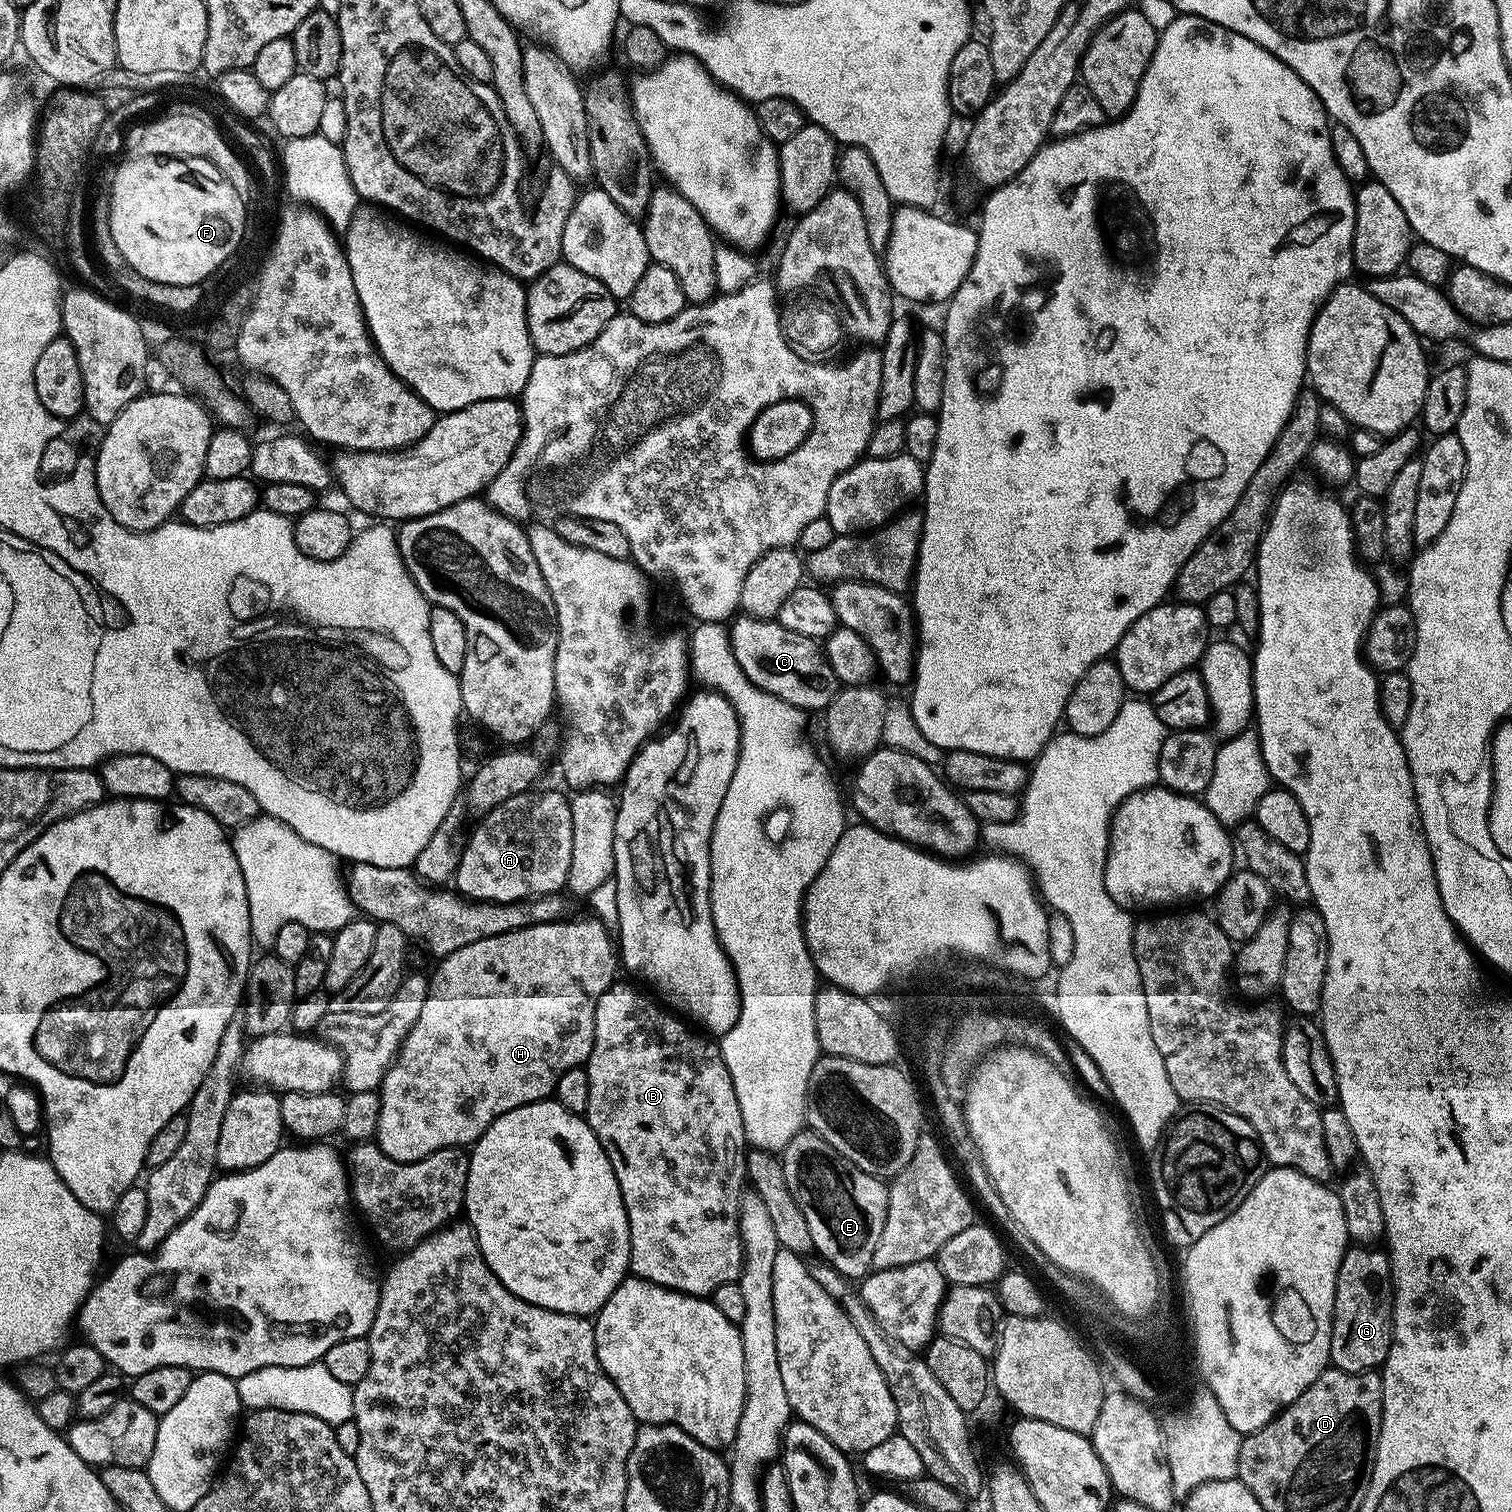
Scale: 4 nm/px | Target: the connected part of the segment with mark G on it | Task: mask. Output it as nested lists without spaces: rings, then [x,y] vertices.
[[[1364,1278],[1357,1292],[1339,1305],[1332,1326],[1332,1359],[1343,1372],[1368,1374],[1371,1368],[1379,1369],[1392,1348],[1392,1306],[1394,1292],[1383,1279]]]

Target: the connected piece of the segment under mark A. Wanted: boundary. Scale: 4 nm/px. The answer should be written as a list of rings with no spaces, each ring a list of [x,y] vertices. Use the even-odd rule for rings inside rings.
[[[528,792],[515,796],[492,808],[481,820],[478,828],[469,835],[467,844],[462,850],[466,860],[463,870],[459,869],[454,876],[455,891],[472,902],[483,902],[485,905],[514,904],[528,902],[533,898],[548,898],[551,892],[563,889],[568,882],[572,853],[576,847],[572,843],[572,812],[569,797],[560,792],[546,792],[535,798]]]

